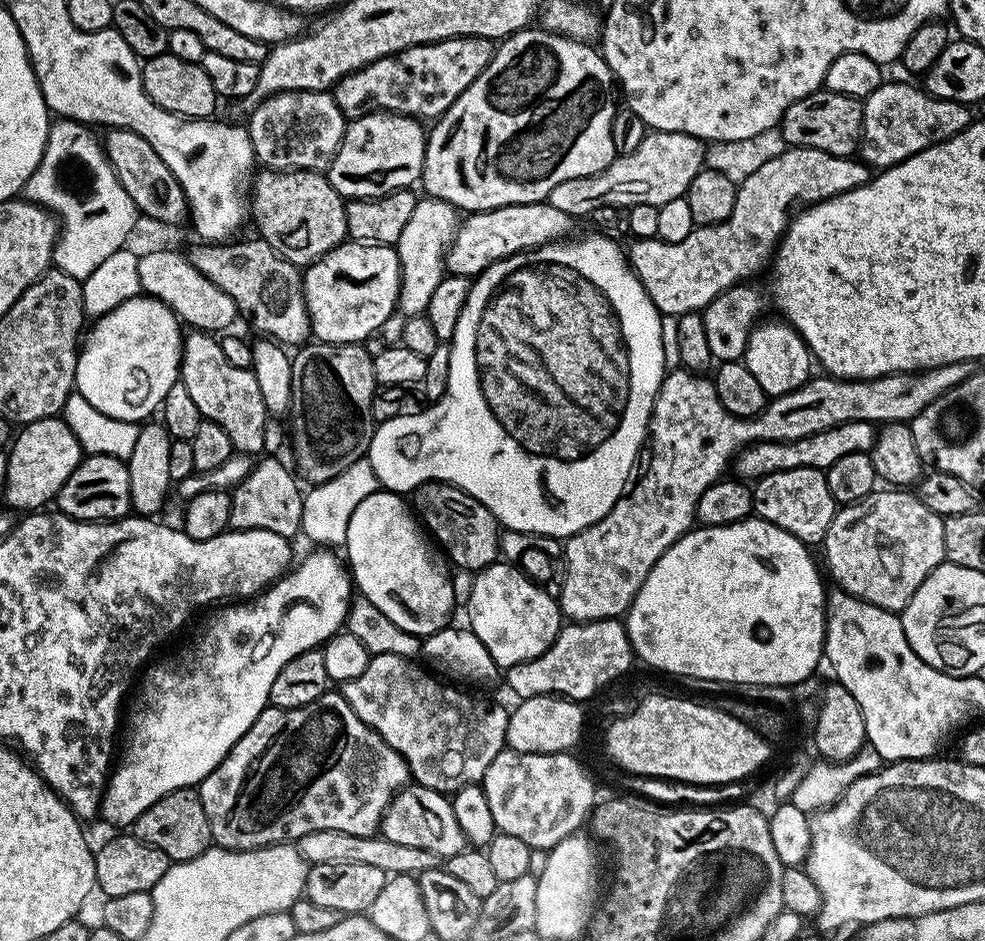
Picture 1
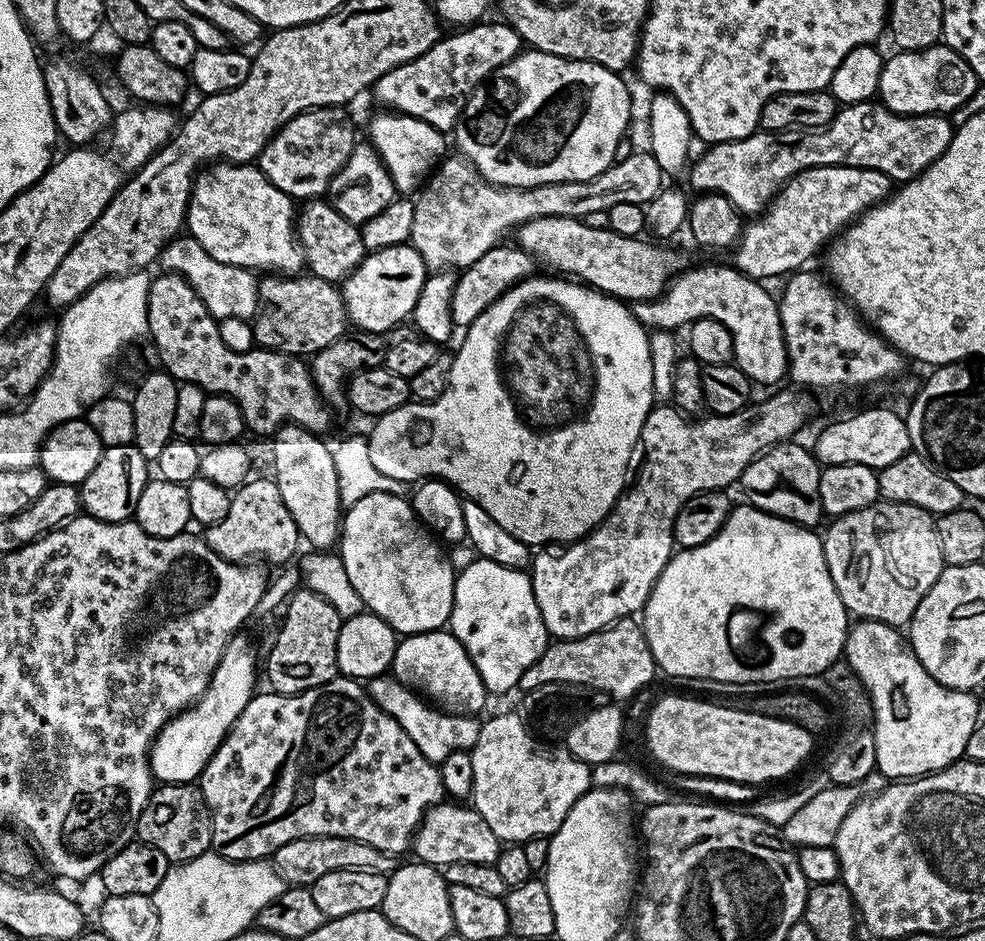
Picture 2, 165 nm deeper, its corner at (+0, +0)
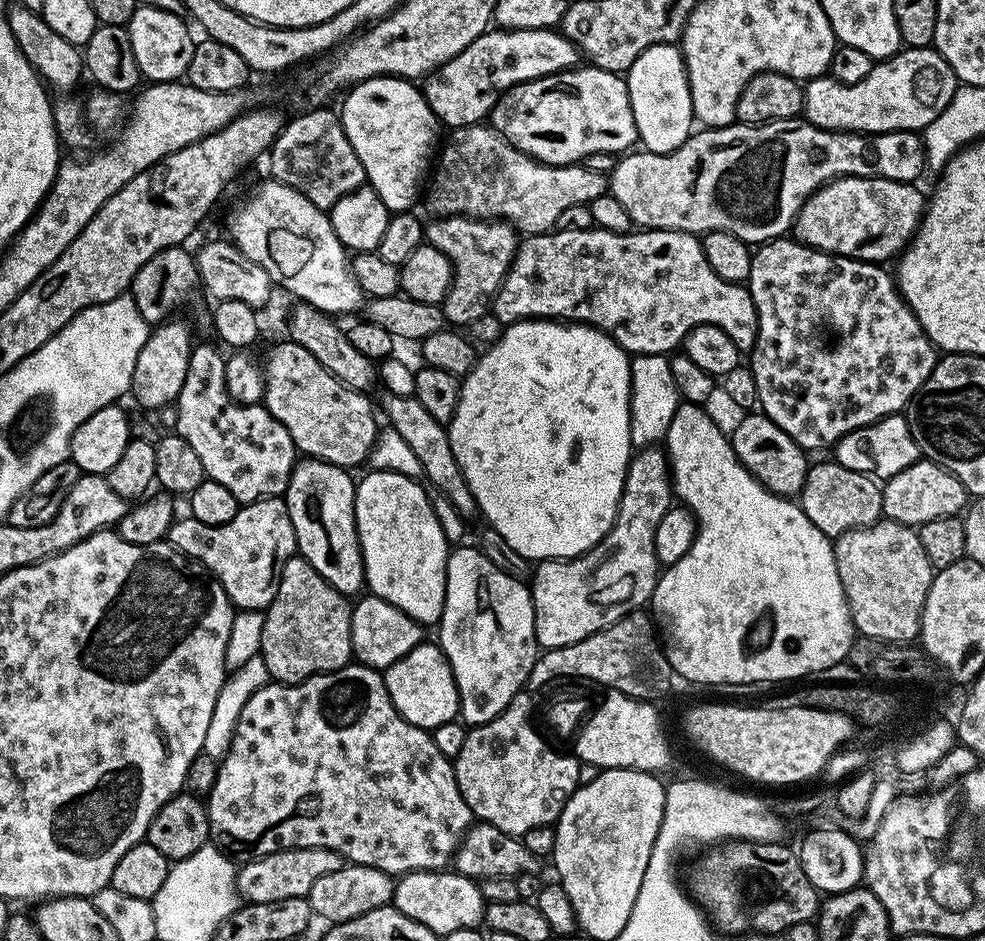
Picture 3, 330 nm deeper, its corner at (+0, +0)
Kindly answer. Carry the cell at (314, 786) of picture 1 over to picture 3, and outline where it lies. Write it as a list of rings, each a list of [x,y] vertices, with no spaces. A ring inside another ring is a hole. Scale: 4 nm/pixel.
[[[350,662],[345,668],[339,668],[337,672],[323,672],[317,676],[312,676],[309,680],[304,680],[301,684],[281,684],[279,682],[269,682],[266,686],[262,686],[262,690],[258,690],[254,694],[254,698],[250,698],[250,702],[246,702],[246,706],[242,706],[242,714],[238,714],[238,726],[234,726],[234,738],[228,747],[228,753],[219,761],[220,769],[216,772],[216,781],[212,784],[212,789],[206,795],[206,807],[208,809],[208,834],[211,843],[215,844],[225,856],[235,858],[240,862],[249,860],[257,860],[266,854],[274,854],[281,852],[287,848],[325,848],[326,850],[334,850],[338,854],[342,854],[345,861],[361,864],[362,866],[370,866],[388,873],[393,878],[399,878],[406,872],[435,872],[444,870],[453,863],[456,848],[460,845],[460,840],[464,833],[472,827],[474,817],[470,806],[466,806],[466,798],[462,798],[462,790],[458,790],[458,782],[456,781],[456,770],[451,759],[444,757],[444,752],[438,745],[432,741],[433,733],[431,731],[419,728],[411,724],[406,718],[402,718],[402,714],[394,706],[394,702],[390,698],[390,694],[384,685],[383,675],[377,669],[367,668],[362,663]]]

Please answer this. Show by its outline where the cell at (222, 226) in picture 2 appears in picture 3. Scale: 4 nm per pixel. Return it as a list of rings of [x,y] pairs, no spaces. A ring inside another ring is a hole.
[[[265,178],[233,214],[228,228],[232,231],[231,243],[250,262],[258,262],[277,289],[285,288],[297,301],[329,314],[361,307],[362,293],[352,276],[350,256],[338,234],[334,234],[331,215],[314,206],[310,198],[302,198],[298,190]]]

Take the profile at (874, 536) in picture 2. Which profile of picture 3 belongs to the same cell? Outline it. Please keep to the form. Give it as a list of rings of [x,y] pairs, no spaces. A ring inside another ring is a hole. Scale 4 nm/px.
[[[881,518],[865,528],[843,532],[835,537],[834,547],[853,629],[859,635],[895,644],[915,641],[920,635],[920,619],[934,575],[930,558],[922,550],[919,531]]]

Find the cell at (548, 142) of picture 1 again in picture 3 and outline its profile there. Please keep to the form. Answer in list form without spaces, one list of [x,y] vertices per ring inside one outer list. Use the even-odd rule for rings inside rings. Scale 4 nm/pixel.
[[[577,66],[575,68],[569,68],[567,72],[555,72],[549,76],[539,76],[537,80],[527,80],[525,84],[515,84],[510,91],[502,93],[496,105],[492,107],[490,124],[501,136],[505,136],[510,144],[513,144],[518,150],[522,150],[522,154],[533,156],[535,160],[541,160],[543,164],[578,164],[583,162],[587,156],[594,156],[599,152],[624,154],[627,153],[638,140],[625,77],[614,72],[607,72],[595,66]]]

